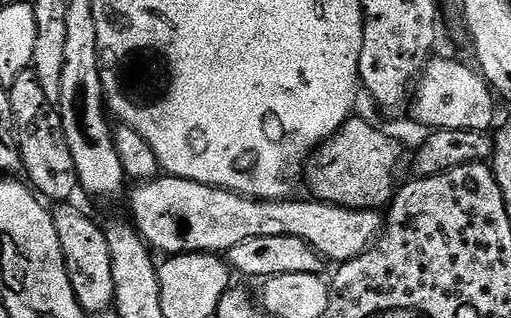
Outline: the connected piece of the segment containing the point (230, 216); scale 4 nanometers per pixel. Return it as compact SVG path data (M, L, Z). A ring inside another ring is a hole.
M163 174L135 186L131 192L131 216L144 245L167 256L185 252L226 254L237 242L249 238L288 236L307 244L324 261L346 262L370 248L381 231L378 211L358 212L305 198L291 199L249 200L225 188Z

